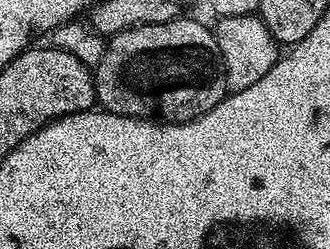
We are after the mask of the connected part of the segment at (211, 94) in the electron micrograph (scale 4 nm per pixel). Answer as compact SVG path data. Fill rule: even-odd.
M184 17L172 19L163 25L139 25L138 27L127 29L126 31L120 31L117 35L112 36L112 38L106 42L103 57L99 60L95 68L93 84L97 87L97 103L100 104L104 110L115 113L116 115L129 115L132 119L156 117L158 120L168 121L170 123L185 123L188 119L199 118L203 113L215 109L215 105L219 105L227 94L225 66L221 60L216 34L214 34L210 28L208 31L203 24L196 23L193 19L184 19Z

